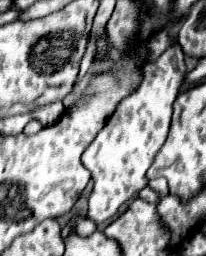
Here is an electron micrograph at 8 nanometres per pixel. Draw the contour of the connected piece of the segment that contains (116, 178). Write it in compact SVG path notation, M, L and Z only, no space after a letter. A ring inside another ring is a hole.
M176 41L156 61L144 67L144 77L140 87L118 103L116 111L106 121L102 131L86 147L82 163L92 173L94 179L87 218L94 223L104 223L112 219L126 201L130 201L142 187L146 187L148 181L144 177L156 153L160 151L160 147L168 137L172 103L180 91L184 73L186 73L184 53Z

